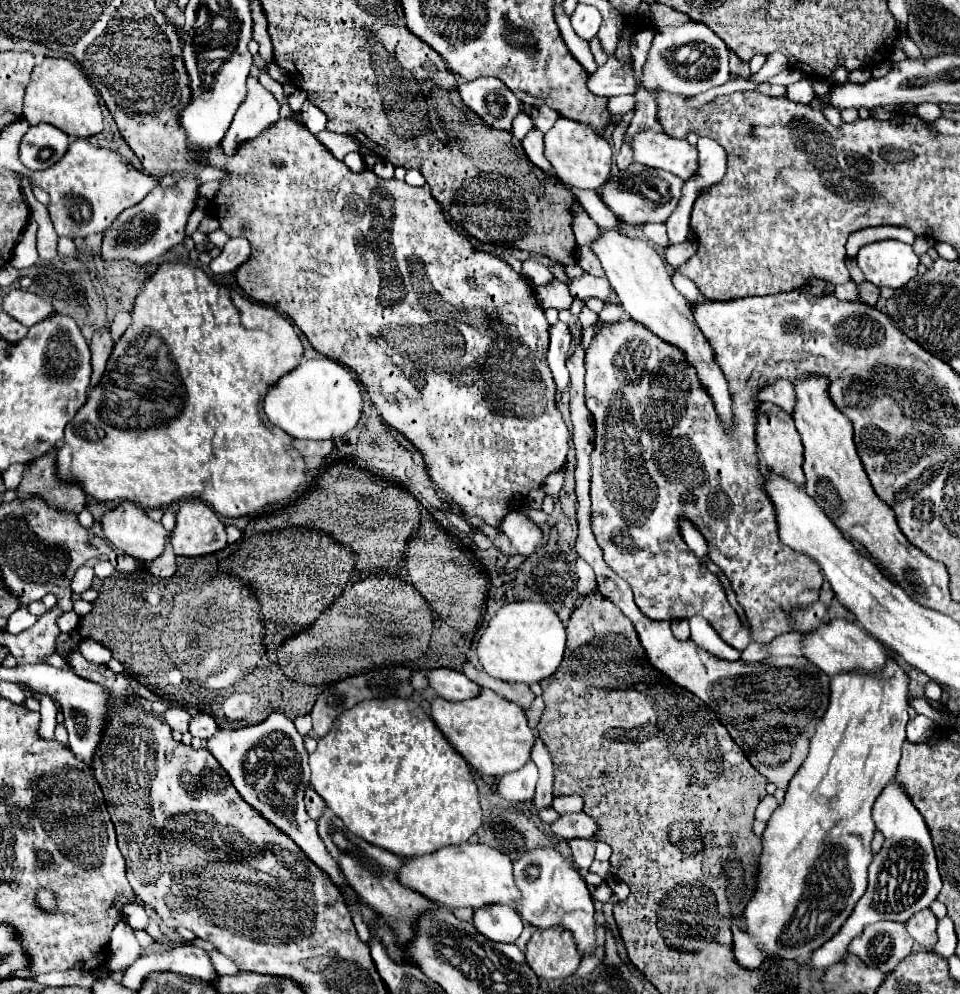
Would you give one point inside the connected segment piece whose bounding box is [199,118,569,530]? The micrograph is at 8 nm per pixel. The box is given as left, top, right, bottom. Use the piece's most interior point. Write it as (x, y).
(450, 342)

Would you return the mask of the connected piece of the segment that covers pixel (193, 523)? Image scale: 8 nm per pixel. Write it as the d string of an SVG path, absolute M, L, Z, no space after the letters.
M187 500L177 512L177 526L171 536L177 556L205 556L227 546L223 522L201 500Z

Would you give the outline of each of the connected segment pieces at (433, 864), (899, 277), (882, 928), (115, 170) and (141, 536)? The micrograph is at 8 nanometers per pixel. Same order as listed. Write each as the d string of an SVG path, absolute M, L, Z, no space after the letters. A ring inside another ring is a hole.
M459 844L447 846L431 856L407 858L407 864L401 868L399 878L409 888L423 892L429 900L435 900L447 908L483 908L489 904L505 904L515 908L515 902L521 900L521 890L513 878L513 864L507 854L487 846L487 844Z
M881 240L867 244L857 254L857 264L865 280L875 286L901 288L917 276L919 258L909 244L899 240Z
M875 922L869 924L861 936L857 936L851 944L849 944L849 954L857 956L859 960L863 960L865 966L869 968L879 968L883 972L893 972L893 968L907 958L913 952L913 940L907 934L905 926L899 922Z
M73 140L63 160L49 170L33 172L25 168L23 174L29 178L31 186L37 186L51 196L47 210L55 232L71 240L103 234L123 210L139 204L159 184L157 178L135 170L121 154L95 148L89 140Z
M121 502L117 508L107 510L101 518L101 526L103 526L103 534L105 534L107 542L113 548L123 550L125 554L129 554L141 562L155 560L163 552L163 544L169 538L169 532L159 522L153 522L137 504L131 504L131 502Z

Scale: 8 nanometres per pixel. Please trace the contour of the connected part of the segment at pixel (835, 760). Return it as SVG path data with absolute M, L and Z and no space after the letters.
M891 660L885 670L881 674L839 674L831 680L831 704L823 716L823 720L817 724L815 728L815 736L811 738L811 750L807 760L803 762L803 768L799 768L799 772L793 776L787 792L785 792L785 800L781 802L781 806L773 812L773 816L767 822L767 828L763 832L763 856L761 856L761 864L759 864L759 878L757 878L757 890L751 896L747 908L745 908L745 932L733 934L735 940L735 958L741 966L745 968L757 968L765 958L775 958L775 960L797 960L797 962L805 962L809 960L809 956L821 946L825 944L831 936L835 936L839 932L839 928L843 926L843 922L851 916L857 900L865 894L867 890L867 868L873 860L873 850L871 850L871 840L875 834L875 822L871 818L871 808L877 800L877 796L881 794L881 790L885 788L885 784L889 780L895 778L897 774L897 764L901 758L901 746L905 742L905 726L909 722L907 716L907 674L905 670Z

